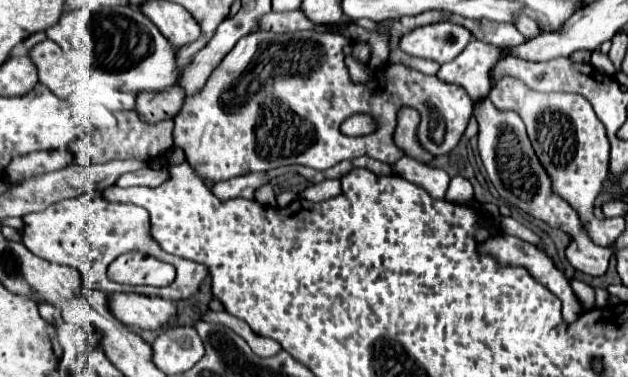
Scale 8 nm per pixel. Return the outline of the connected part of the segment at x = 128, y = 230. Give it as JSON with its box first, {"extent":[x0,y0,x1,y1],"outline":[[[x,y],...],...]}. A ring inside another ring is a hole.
{"extent":[23,193,209,301],"outline":[[[85,193],[75,199],[63,199],[53,205],[49,205],[45,211],[29,213],[23,217],[23,243],[41,259],[47,259],[57,265],[66,265],[79,269],[83,291],[96,289],[105,293],[141,293],[141,295],[157,295],[163,299],[179,301],[189,299],[197,293],[203,279],[209,275],[209,269],[201,263],[175,257],[165,253],[159,243],[151,237],[151,221],[149,213],[135,205],[123,205],[123,203],[109,203],[99,193]],[[129,251],[143,251],[151,253],[159,261],[171,263],[177,269],[177,277],[167,287],[129,287],[129,285],[117,285],[107,279],[107,265],[117,259],[123,253]]]}

